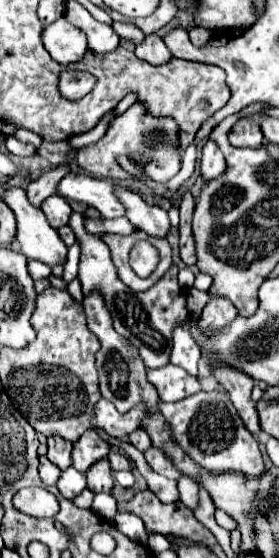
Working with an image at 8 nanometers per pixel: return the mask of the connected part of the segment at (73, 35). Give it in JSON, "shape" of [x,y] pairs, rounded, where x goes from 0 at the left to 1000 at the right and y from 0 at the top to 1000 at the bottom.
{"shape":[[[229,29],[158,50],[151,75],[172,97],[229,118],[294,108],[301,93],[315,90],[308,65],[294,65],[294,54],[265,50]]]}

